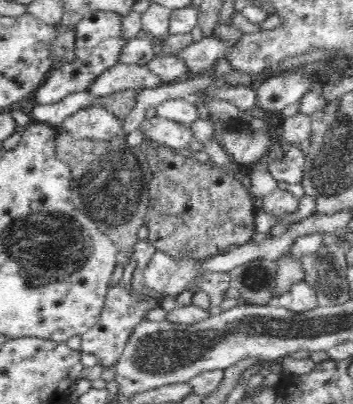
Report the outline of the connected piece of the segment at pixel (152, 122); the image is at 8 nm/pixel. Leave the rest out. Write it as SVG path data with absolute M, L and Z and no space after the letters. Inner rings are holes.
M159 116L145 118L140 131L151 142L159 146L183 152L193 141L191 126L183 125Z

